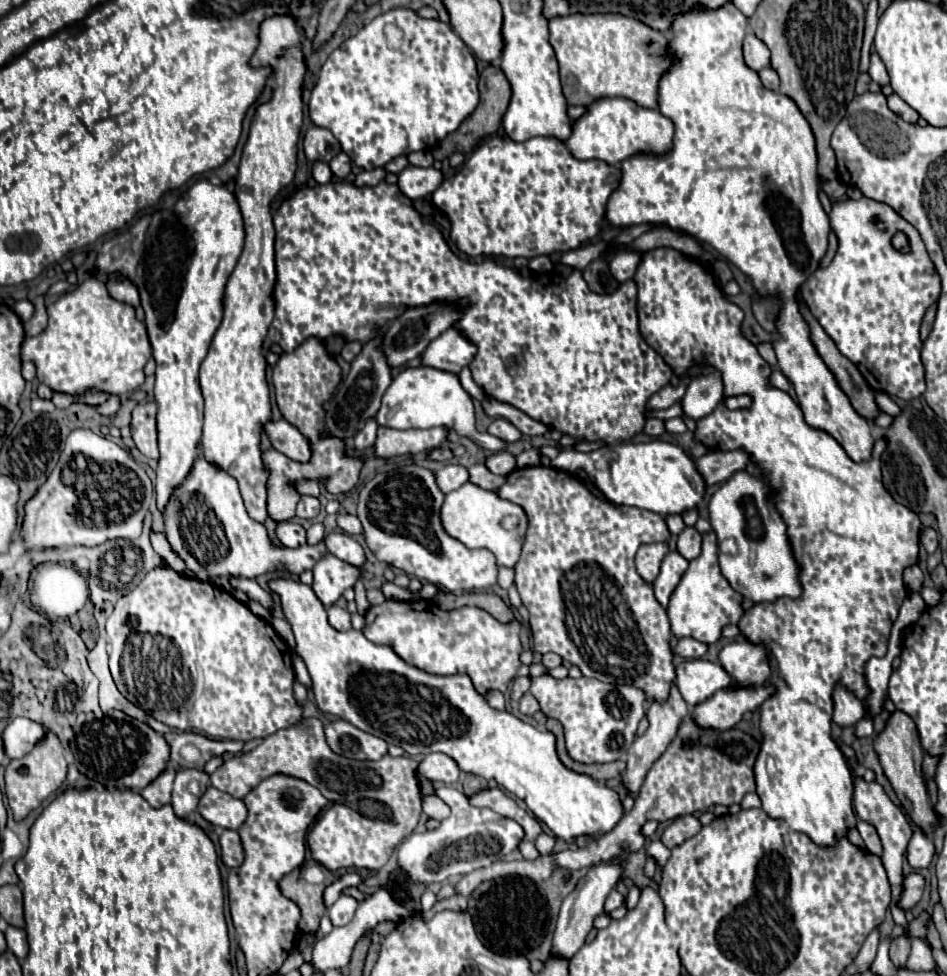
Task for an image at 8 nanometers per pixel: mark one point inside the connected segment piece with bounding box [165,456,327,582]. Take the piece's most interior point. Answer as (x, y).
(206, 523)

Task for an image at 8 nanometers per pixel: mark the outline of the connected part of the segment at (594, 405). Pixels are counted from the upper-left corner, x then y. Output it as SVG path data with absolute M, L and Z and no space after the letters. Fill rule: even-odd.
M329 182L323 186L315 188L301 188L297 190L291 198L287 198L279 210L273 216L273 224L277 230L277 242L275 242L275 286L273 286L273 300L275 300L275 318L269 328L269 334L263 342L263 350L269 350L271 344L279 344L283 352L293 352L303 340L307 338L317 338L321 342L327 340L327 336L343 336L345 340L359 340L361 344L367 344L373 340L385 324L401 316L407 308L413 306L429 306L433 302L445 302L453 304L461 310L461 318L455 322L455 328L477 346L477 356L469 364L473 380L485 390L489 398L495 398L499 402L511 404L525 412L527 416L553 426L555 430L575 436L575 438L585 438L585 440L605 440L607 444L623 442L629 440L631 436L639 434L645 424L645 404L647 400L665 384L671 380L671 368L665 364L665 360L643 340L639 332L639 322L637 322L637 284L633 280L627 280L625 284L619 286L613 294L599 296L587 288L587 282L583 280L583 274L579 270L573 270L569 274L569 290L567 290L567 280L557 274L557 272L519 272L513 266L503 266L499 260L483 260L479 264L471 264L469 260L461 260L455 252L451 252L449 244L445 242L443 234L431 224L425 222L423 216L415 210L413 200L403 196L397 184L387 184L379 182L377 186L355 186L351 182Z

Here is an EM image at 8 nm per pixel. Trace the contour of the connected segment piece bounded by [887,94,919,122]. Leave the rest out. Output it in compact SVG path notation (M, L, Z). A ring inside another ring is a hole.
M891 94L891 96L887 98L887 102L889 102L889 108L891 108L897 116L901 116L905 122L917 122L917 120L919 120L919 114L917 114L907 102L903 102L897 94Z

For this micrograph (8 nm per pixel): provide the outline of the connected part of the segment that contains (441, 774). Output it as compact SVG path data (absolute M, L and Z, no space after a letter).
M427 754L421 764L419 764L419 774L429 778L431 782L443 782L443 784L453 784L459 778L459 766L453 758L447 754Z

